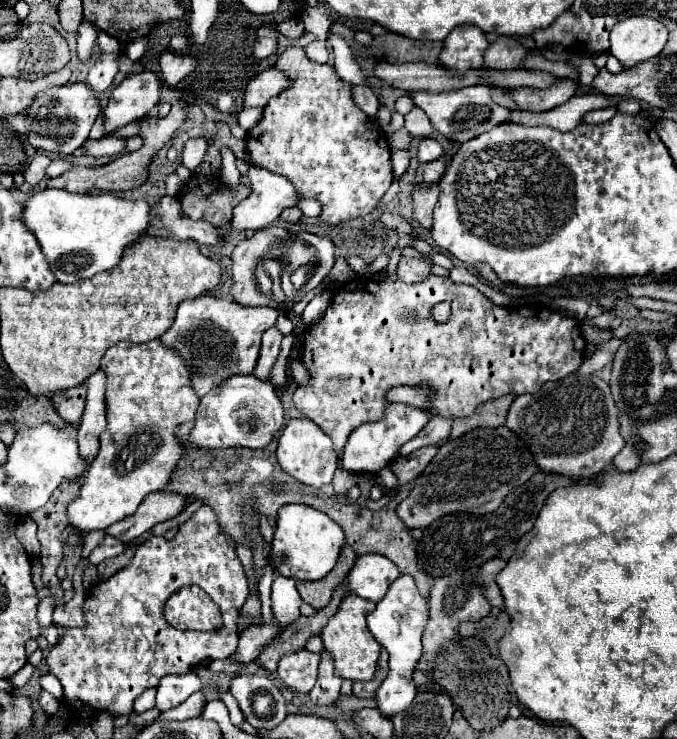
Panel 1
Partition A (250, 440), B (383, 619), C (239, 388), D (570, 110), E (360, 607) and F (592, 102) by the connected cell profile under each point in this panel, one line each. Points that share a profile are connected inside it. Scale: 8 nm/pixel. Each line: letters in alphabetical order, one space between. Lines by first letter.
A C
B
D F
E

